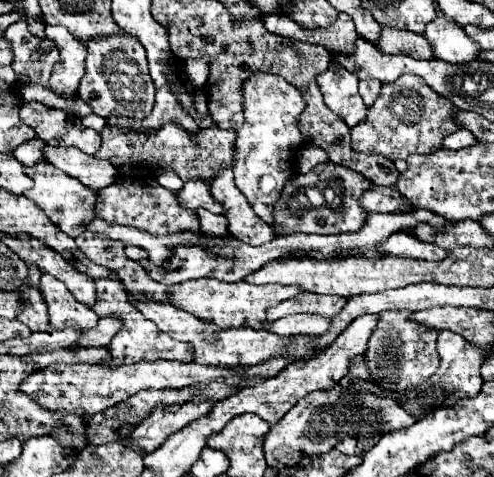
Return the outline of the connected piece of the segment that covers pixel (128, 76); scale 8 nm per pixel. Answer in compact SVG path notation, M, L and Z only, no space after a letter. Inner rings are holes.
M125 31L121 35L97 35L89 39L79 97L93 107L93 113L101 117L109 117L113 111L133 119L143 119L149 115L155 99L155 87L149 77L145 49L141 47L139 39Z

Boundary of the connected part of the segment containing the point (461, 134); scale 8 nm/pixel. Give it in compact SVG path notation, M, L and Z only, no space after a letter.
M461 129L443 137L443 147L445 149L461 149L461 147L469 147L473 143L475 143L473 135L469 131L461 131Z

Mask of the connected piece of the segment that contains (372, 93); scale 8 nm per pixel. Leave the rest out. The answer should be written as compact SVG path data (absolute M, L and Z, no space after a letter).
M375 79L359 81L359 93L361 93L361 97L363 97L363 101L365 101L367 107L373 105L373 101L375 101L377 95L379 95L379 91L381 91L381 83L377 83Z

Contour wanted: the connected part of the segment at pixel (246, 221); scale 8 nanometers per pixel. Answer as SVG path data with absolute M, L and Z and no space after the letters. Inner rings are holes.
M219 169L213 179L207 181L209 191L217 203L225 209L225 217L229 223L229 233L243 243L263 245L273 239L273 229L257 217L257 213L249 207L245 195L237 191L233 169Z

